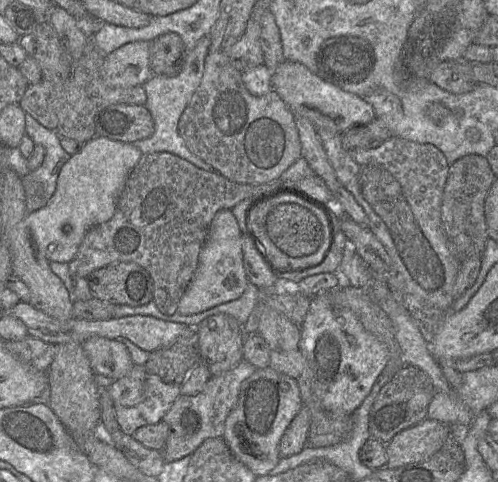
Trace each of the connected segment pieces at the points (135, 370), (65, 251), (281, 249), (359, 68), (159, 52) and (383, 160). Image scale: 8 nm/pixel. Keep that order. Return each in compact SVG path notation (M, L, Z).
M135 364L128 375L114 381L109 392L114 404L133 407L144 400L145 381L148 374L143 365Z
M95 136L82 149L71 156L63 165L56 190L43 208L28 213L25 222L30 230L37 255L48 262L70 263L89 229L110 220L116 211L119 197L130 172L142 157L142 152L134 144Z
M295 202L278 203L270 209L262 227L259 241L264 247L266 260L274 271L304 270L322 262L329 248L323 245L318 219Z
M358 37L326 40L318 50L319 77L334 85L363 80L375 64L372 46Z
M169 32L149 42L149 60L152 73L173 77L184 63L186 50L180 36Z
M319 130L317 134L323 145L323 149L327 155L327 158L334 170L334 173L338 181L342 186L354 197L355 201L362 207L364 212L369 218L369 228L381 242L386 249L388 255L391 258L393 268L396 276L399 279L399 287L404 290L404 293L410 293L412 296L419 296L428 304L434 304L435 307L439 307L442 311L447 313L456 300L454 299L454 284L462 263L460 263L452 252L452 247L448 242L445 235L444 228L441 221L441 204L445 182L448 176L449 164L443 153L431 144L421 144L413 141L409 141L397 136L391 136L381 145L372 149L360 149L360 150L346 150L342 145L342 133L331 132L329 130Z

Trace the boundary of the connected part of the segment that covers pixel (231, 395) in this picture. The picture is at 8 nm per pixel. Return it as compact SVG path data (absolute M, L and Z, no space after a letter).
M243 359L232 370L221 375L212 375L198 394L181 394L177 398L163 418L169 425L169 436L162 450L166 462L192 455L209 438L223 437L225 421L237 403L241 385L256 370L254 365Z

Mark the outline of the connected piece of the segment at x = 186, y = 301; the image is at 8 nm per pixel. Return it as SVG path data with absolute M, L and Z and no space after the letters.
M230 209L213 217L206 241L199 254L196 273L182 295L178 313L192 315L238 299L246 289L248 278L243 265L242 232Z

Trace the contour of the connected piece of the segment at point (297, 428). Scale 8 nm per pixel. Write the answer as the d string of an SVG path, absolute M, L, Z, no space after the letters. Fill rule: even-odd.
M303 405L280 439L281 458L295 455L308 445L310 421L310 410L306 405Z

